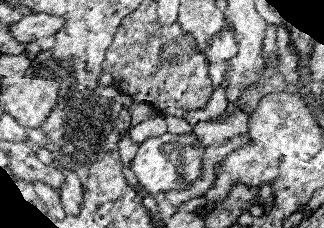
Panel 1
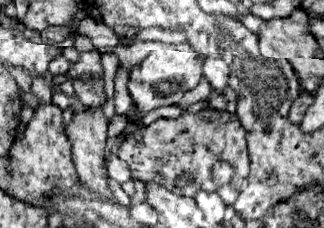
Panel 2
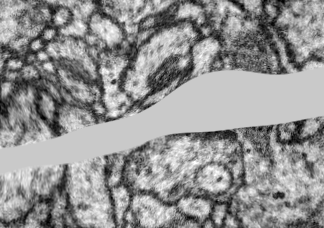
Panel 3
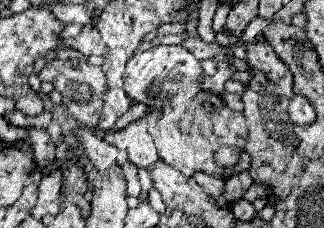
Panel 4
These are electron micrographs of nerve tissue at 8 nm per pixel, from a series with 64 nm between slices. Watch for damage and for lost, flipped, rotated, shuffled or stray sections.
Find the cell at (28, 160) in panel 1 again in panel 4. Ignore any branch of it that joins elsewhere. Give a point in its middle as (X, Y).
(270, 3)

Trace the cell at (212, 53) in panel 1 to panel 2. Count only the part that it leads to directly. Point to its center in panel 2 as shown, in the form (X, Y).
(145, 215)

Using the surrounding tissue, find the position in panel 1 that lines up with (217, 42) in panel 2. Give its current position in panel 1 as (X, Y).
(87, 144)

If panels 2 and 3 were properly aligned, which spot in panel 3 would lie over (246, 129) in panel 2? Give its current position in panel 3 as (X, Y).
(240, 143)

